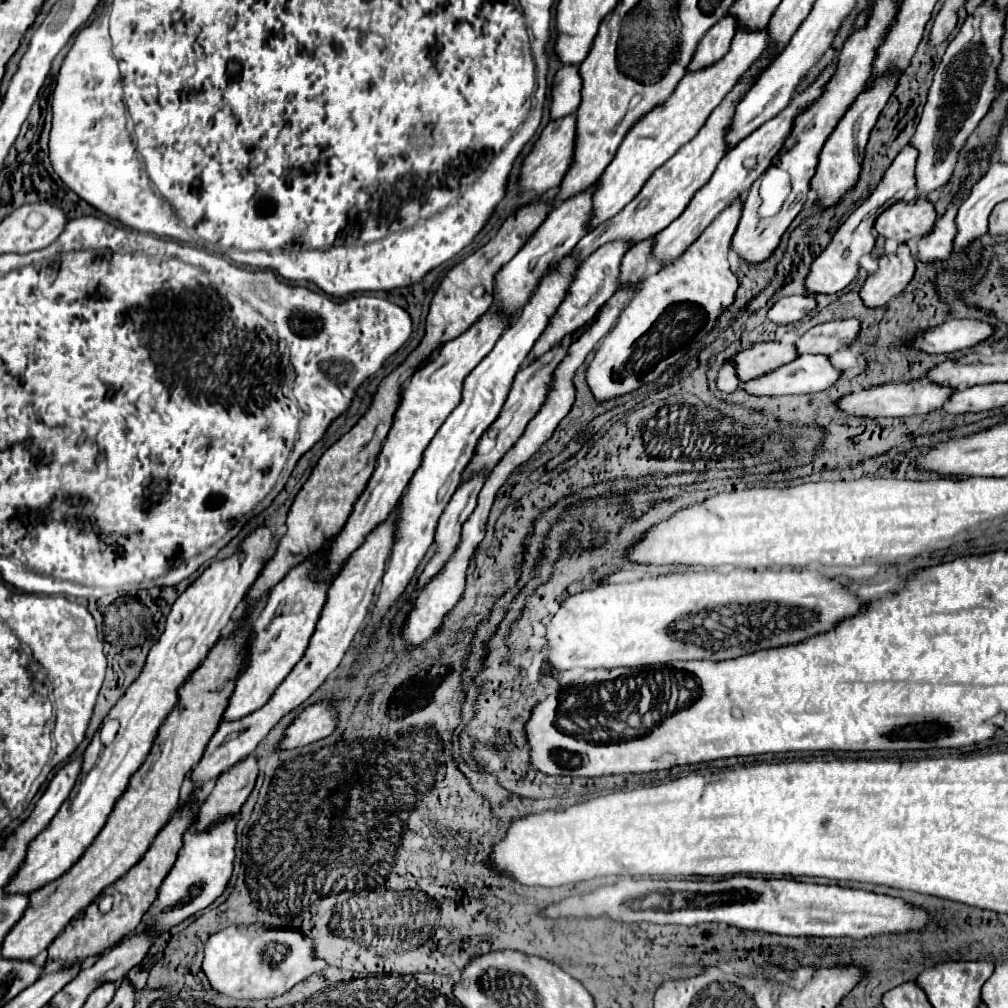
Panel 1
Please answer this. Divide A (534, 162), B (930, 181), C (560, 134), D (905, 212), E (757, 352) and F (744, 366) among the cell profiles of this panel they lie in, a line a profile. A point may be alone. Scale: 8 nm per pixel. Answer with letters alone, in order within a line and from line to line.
A C
B
D
E F

